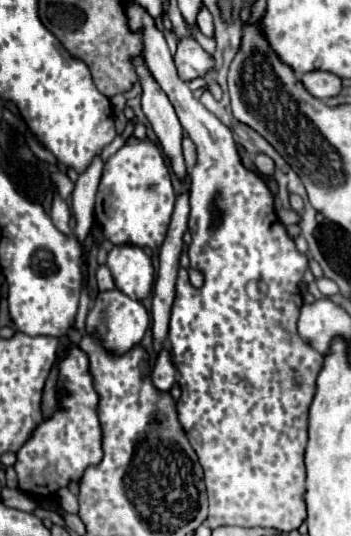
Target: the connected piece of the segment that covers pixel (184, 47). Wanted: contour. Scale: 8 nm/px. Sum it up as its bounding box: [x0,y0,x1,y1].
[175,37,213,81]

